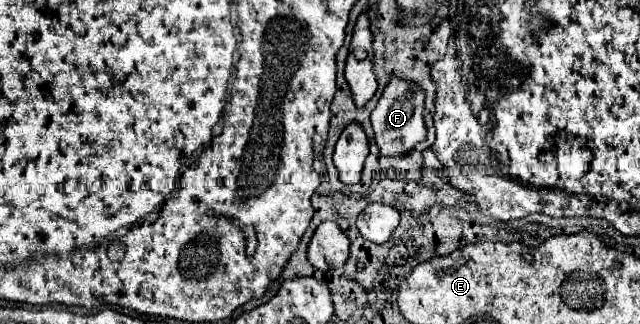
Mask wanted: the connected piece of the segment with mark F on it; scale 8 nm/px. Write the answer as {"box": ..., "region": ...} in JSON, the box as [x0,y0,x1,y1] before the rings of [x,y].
{"box":[371,79,427,157],"region":[[[391,79],[377,103],[371,111],[371,125],[375,131],[375,143],[379,153],[385,157],[399,157],[409,153],[417,143],[425,141],[427,129],[423,123],[423,91],[415,87],[415,83],[403,83],[403,79]]]}

